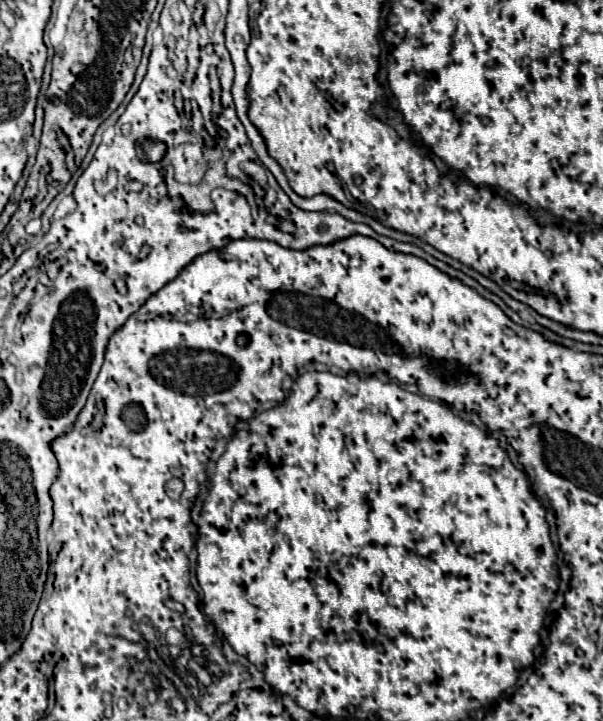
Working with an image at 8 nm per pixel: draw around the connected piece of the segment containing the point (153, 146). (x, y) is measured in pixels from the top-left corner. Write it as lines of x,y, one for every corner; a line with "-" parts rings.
147,141
147,145
149,145
149,149
147,149
147,153
145,153
145,159
147,159
147,161
159,161
159,159
163,159
165,149
167,149
163,143

